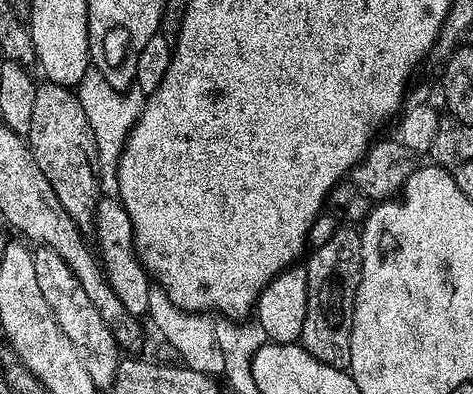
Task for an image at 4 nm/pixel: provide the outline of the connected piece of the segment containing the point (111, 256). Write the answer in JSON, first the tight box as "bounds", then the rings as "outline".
{"bounds":[92,196,152,316],"outline":[[[106,196],[99,201],[92,223],[93,234],[95,240],[98,241],[96,254],[100,259],[100,265],[106,275],[107,282],[112,288],[112,292],[116,292],[120,304],[124,304],[124,308],[128,308],[128,312],[139,316],[145,315],[150,308],[152,279],[146,273],[145,266],[142,265],[138,255],[134,252],[132,220],[117,197]]]}

